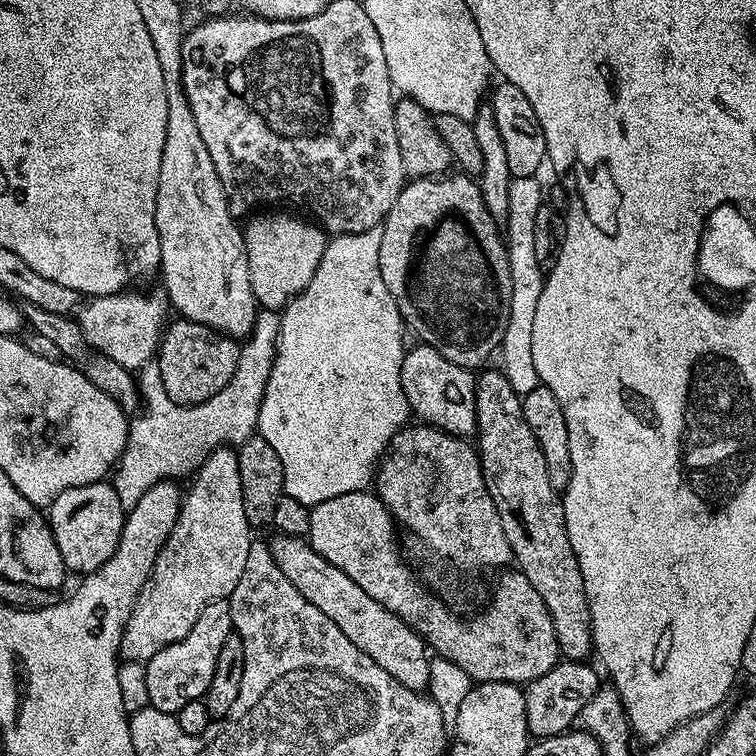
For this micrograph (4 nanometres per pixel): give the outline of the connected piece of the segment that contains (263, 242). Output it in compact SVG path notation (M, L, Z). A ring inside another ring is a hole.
M288 210L269 212L272 212L269 216L253 215L247 221L249 224L243 225L244 245L250 266L250 286L257 305L261 309L283 310L306 290L310 278L314 278L328 248L329 237L319 223L311 219L291 216Z

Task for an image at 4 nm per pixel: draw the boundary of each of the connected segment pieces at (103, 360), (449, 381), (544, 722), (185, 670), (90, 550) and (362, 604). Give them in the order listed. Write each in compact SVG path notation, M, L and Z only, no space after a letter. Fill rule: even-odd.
M24 304L22 308L27 327L35 335L42 338L50 338L53 349L72 360L80 360L80 368L84 371L83 379L87 383L98 386L102 394L108 394L110 398L126 413L132 414L138 408L138 380L129 369L118 366L110 358L99 355L89 349L86 338L80 330L79 323L71 315L49 314L46 310L38 310L38 306ZM32 327L32 328L31 328ZM85 355L85 356L84 356ZM84 356L84 357L83 357Z
M423 342L417 343L416 348L414 350L410 350L409 352L405 352L404 361L402 362L402 366L400 367L400 381L402 382L402 390L406 394L406 398L408 399L409 409L413 413L416 412L420 415L419 419L423 421L423 423L431 424L434 428L441 428L442 431L448 432L451 436L462 436L465 438L471 437L476 430L476 376L473 375L469 369L463 368L462 366L458 366L454 362L450 362L446 358L442 358L442 354L438 354L438 350L434 350L428 344Z
M564 660L542 674L542 678L531 680L526 685L526 722L533 737L559 736L575 725L578 710L582 710L582 706L586 706L586 702L590 702L590 698L594 698L596 691L602 687L601 673L596 673L590 665L591 663L579 660Z
M215 600L198 614L198 622L190 626L190 634L186 638L178 638L178 642L170 642L154 658L146 661L146 690L148 703L163 712L178 713L186 702L194 702L208 693L210 678L214 678L214 666L218 662L218 653L222 650L222 642L234 634L230 606L227 600Z
M97 482L62 490L47 509L46 519L52 537L62 554L62 562L69 573L87 574L98 570L116 553L122 534L126 509L118 502L118 494L111 483Z
M281 534L273 537L270 547L274 562L278 562L278 570L282 570L282 574L294 582L298 594L302 594L306 602L318 606L318 610L322 610L322 614L326 614L326 618L330 618L330 622L334 622L334 626L338 626L338 630L342 630L342 634L346 634L346 638L350 638L350 642L354 642L362 654L374 658L374 662L378 662L378 666L382 666L390 678L411 692L423 693L430 678L430 652L420 635L402 622L402 618L386 610L386 606L374 602L374 598L370 598L370 594L366 594L366 590L362 590L354 578L346 578L338 566L326 562L326 558L322 558L322 554L318 554L307 539Z

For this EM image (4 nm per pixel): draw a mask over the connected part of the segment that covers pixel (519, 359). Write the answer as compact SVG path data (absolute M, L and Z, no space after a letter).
M536 176L513 178L510 182L510 210L506 225L506 243L510 258L510 322L506 322L506 334L498 349L498 357L504 365L504 377L514 386L514 390L523 398L530 390L541 387L538 370L534 370L534 354L530 351L530 337L534 334L534 313L538 311L538 298L546 279L545 269L538 266L538 257L534 255L534 221L540 205L545 203L546 196L540 189Z

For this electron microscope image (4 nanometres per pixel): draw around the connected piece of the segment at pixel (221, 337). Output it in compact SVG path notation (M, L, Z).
M176 318L173 324L171 321L161 335L158 349L160 377L166 394L182 405L201 404L214 398L214 394L230 382L238 366L240 349L241 345L233 337L217 332L209 324L183 318Z

